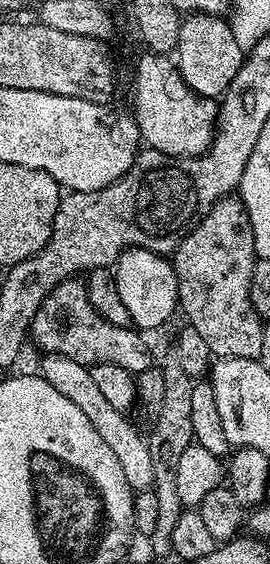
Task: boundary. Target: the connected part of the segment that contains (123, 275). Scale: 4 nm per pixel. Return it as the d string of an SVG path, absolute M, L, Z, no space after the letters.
M132 247L119 256L119 262L114 264L115 280L117 281L117 293L121 293L121 302L125 309L129 309L129 317L132 324L140 332L148 333L154 327L167 323L171 314L176 314L179 307L179 290L177 289L177 277L170 258L153 253L149 249Z

